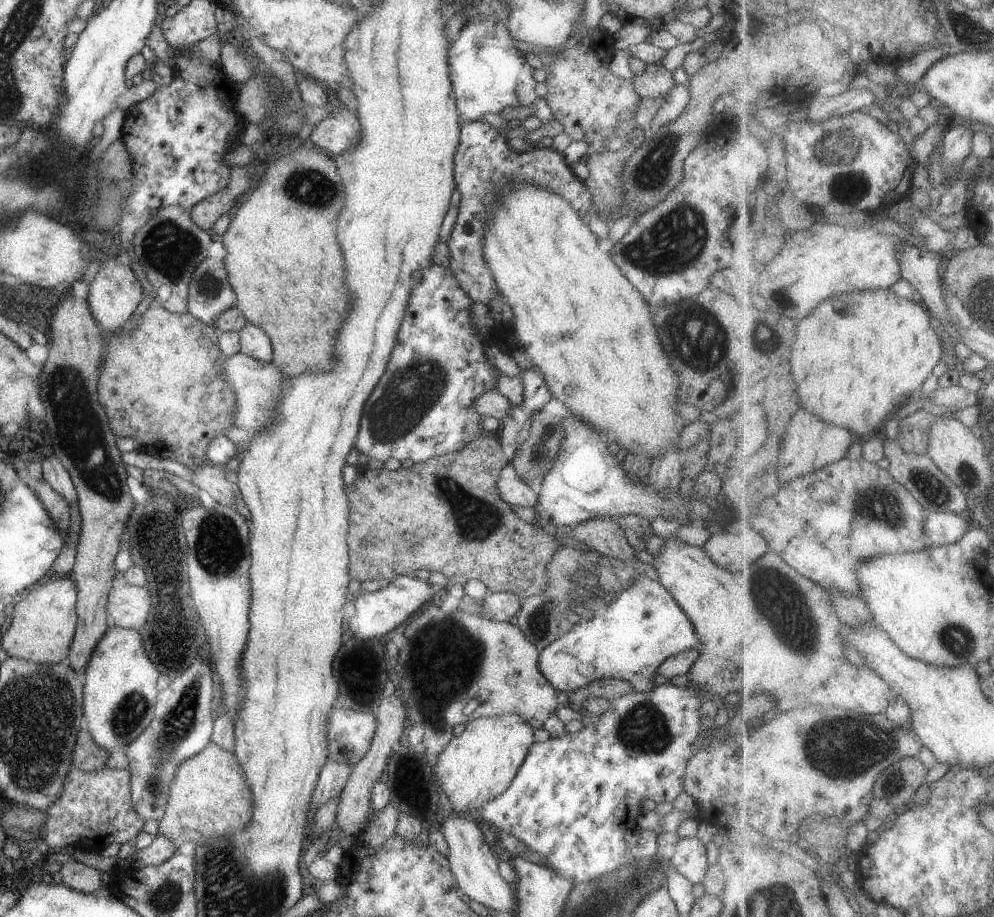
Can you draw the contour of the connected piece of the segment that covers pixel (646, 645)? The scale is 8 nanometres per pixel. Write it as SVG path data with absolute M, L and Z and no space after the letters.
M636 574L630 583L625 587L621 588L621 591L615 595L612 599L608 601L608 609L602 614L597 614L591 620L582 618L579 625L574 625L572 630L567 633L560 633L560 636L551 642L548 646L545 646L541 651L539 651L538 668L540 672L544 675L544 678L557 690L572 692L590 684L590 682L605 678L611 679L622 679L623 681L629 682L630 686L640 692L649 693L655 686L654 678L656 678L658 667L666 660L669 656L679 653L683 650L691 649L699 645L698 635L694 630L694 626L687 617L687 614L680 608L680 605L675 601L675 598L658 582L652 580L648 575Z

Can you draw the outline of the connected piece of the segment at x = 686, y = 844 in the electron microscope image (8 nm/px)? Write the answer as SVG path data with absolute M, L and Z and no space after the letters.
M682 837L675 845L671 865L693 885L704 880L710 861L706 844L694 837Z

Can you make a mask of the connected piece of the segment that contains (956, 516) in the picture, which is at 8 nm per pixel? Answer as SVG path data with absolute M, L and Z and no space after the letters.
M932 513L927 518L927 536L934 545L958 544L974 528L978 518L960 513Z

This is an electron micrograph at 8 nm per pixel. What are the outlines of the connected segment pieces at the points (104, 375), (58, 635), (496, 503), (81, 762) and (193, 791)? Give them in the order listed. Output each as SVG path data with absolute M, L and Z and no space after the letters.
M152 301L149 309L143 314L138 328L132 332L132 335L123 334L123 330L115 333L114 336L121 334L121 342L118 348L108 348L109 343L113 338L108 337L106 354L104 355L104 362L101 366L99 374L99 383L97 384L97 395L100 404L104 407L108 415L110 426L113 433L117 437L130 437L138 441L139 448L147 453L152 454L158 458L170 458L176 460L184 466L200 466L207 460L208 445L212 442L214 437L222 437L234 425L235 410L237 409L235 390L231 384L223 377L223 360L225 355L222 354L217 344L219 330L216 326L207 325L194 318L190 313L178 314L168 312L161 304Z
M49 574L24 590L22 600L13 608L11 623L1 640L8 657L41 665L54 665L69 658L77 627L77 586L69 574Z
M495 432L482 434L482 436L468 443L459 451L448 453L439 457L428 459L426 462L414 463L411 468L401 467L395 471L388 469L364 468L358 470L358 478L354 484L346 486L346 494L349 500L349 529L347 541L349 546L349 575L355 581L381 581L390 582L394 577L400 575L412 575L416 570L425 568L430 571L438 571L448 578L453 584L464 585L468 580L480 580L487 588L488 593L508 592L517 594L520 600L524 600L532 595L539 595L547 587L547 576L545 575L548 561L551 561L552 555L568 542L559 542L554 539L546 530L526 523L521 520L515 513L514 508L500 498L497 482L502 469L510 464L510 458L505 454L501 447L500 441Z
M87 728L80 729L77 744L73 750L73 764L83 771L99 771L106 768L109 750L99 747Z
M210 742L202 752L185 760L175 772L175 777L170 785L168 804L158 826L158 835L168 837L176 850L182 844L192 844L199 847L204 842L211 841L216 836L232 836L248 824L253 817L253 794L246 784L245 774L237 756L227 750L222 750L217 744Z

